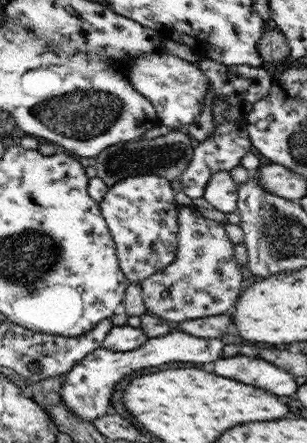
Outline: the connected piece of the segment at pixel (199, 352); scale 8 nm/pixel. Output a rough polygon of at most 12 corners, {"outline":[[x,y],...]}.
{"outline":[[172,327],[129,352],[92,350],[64,374],[70,414],[110,411],[124,376],[164,364],[201,366],[221,356],[216,338]]}

